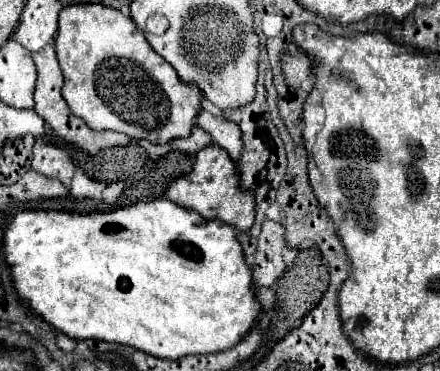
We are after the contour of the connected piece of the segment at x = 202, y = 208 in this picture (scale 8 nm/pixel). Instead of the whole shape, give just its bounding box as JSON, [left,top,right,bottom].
[166,144,256,232]

